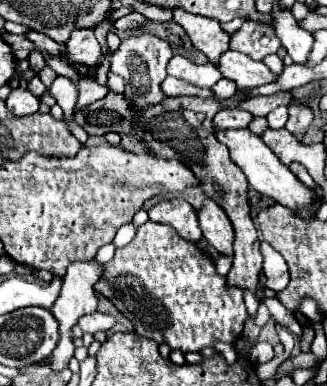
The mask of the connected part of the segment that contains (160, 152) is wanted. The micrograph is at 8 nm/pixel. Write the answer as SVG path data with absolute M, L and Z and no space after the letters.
M108 93L106 99L100 99L92 103L90 107L74 113L74 119L88 135L106 135L110 131L118 133L120 137L128 135L144 143L150 155L154 157L164 157L164 159L178 159L190 171L196 175L200 181L200 187L206 197L214 199L220 203L220 207L226 211L230 217L234 231L236 231L236 241L234 241L234 263L228 273L228 283L230 287L246 289L254 295L258 295L260 289L260 273L262 273L262 255L258 249L258 235L254 229L254 223L250 219L250 205L248 205L248 183L242 171L238 171L238 165L232 163L226 147L218 143L218 139L212 133L212 117L222 111L222 109L234 109L239 107L245 100L243 95L235 96L218 101L216 99L202 99L202 97L172 97L166 99L166 103L158 105L148 105L142 111L134 109L124 95Z

